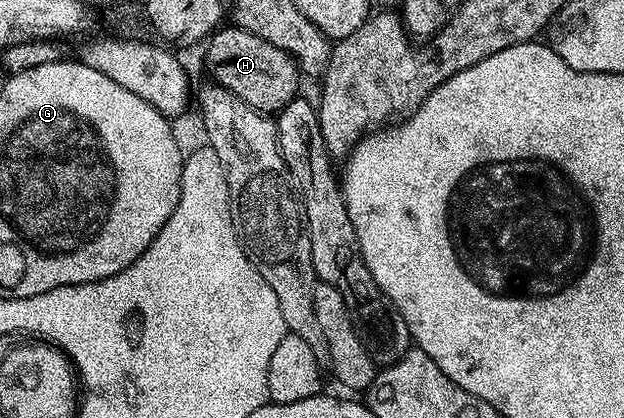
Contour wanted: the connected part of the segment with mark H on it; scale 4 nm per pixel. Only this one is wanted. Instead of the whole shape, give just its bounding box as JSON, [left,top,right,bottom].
[205,28,300,112]

